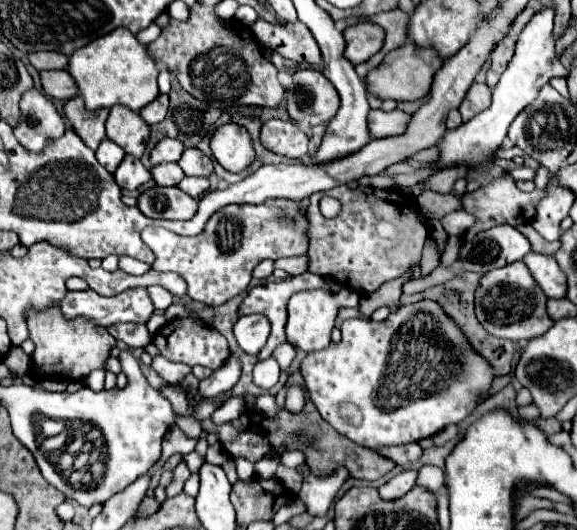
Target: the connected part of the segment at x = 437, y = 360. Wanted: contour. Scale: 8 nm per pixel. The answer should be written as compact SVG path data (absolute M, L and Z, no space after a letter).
M419 301L419 303L413 303L413 305L399 307L385 321L371 321L371 319L363 319L363 317L347 319L341 325L341 341L339 343L331 343L323 351L309 353L303 359L303 363L301 363L301 373L305 377L305 385L307 385L309 397L315 403L317 411L321 413L321 417L325 421L329 421L341 435L345 435L353 443L363 445L363 447L369 447L369 449L377 449L381 445L399 445L399 443L427 439L427 437L433 437L435 433L439 433L443 427L447 427L451 423L463 421L477 407L477 401L479 401L481 393L485 393L491 387L491 381L493 381L493 369L491 369L491 365L479 353L475 353L469 347L469 343L463 337L463 333L459 331L459 327L443 313L443 309L435 301Z

